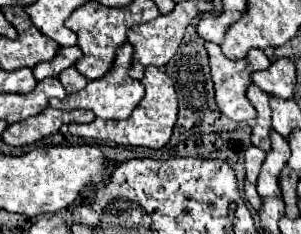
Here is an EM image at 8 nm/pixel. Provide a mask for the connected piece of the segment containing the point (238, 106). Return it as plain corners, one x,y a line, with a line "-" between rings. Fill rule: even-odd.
206,43
208,55
210,55
210,69
212,69
212,81
214,81
214,91
216,91
216,105
220,107
220,111
238,123
254,123
256,121
256,109
252,109
248,97
246,97
246,89
252,85
252,73
256,71
264,71
270,67
270,59
264,55
262,49
250,49
248,57
244,57
244,61
232,61
228,57
224,57
222,49
218,45

